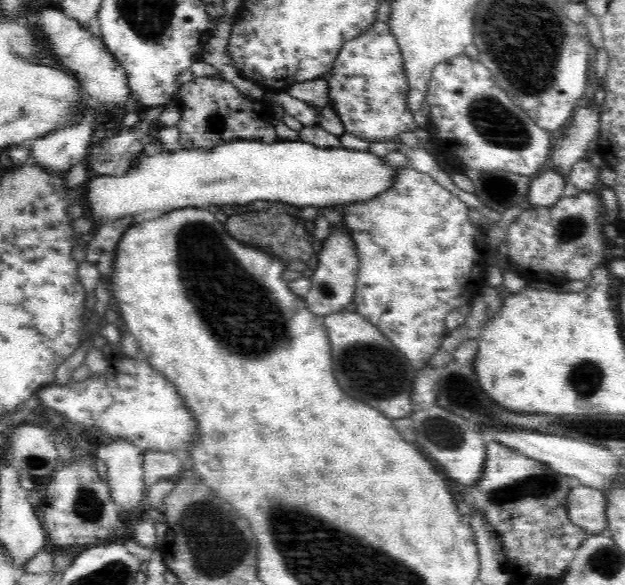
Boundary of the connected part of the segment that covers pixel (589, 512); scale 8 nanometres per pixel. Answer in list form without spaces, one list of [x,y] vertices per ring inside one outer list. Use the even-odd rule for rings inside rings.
[[[583,484],[573,485],[572,491],[567,497],[567,513],[573,524],[582,527],[590,535],[599,535],[599,533],[607,532],[607,499],[605,493],[587,487]]]

